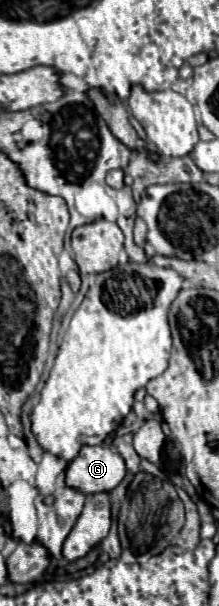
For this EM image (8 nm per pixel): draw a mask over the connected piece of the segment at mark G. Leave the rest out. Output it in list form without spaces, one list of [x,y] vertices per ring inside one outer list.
[[[84,446],[66,468],[66,484],[86,494],[110,492],[126,474],[124,458],[106,446]]]

